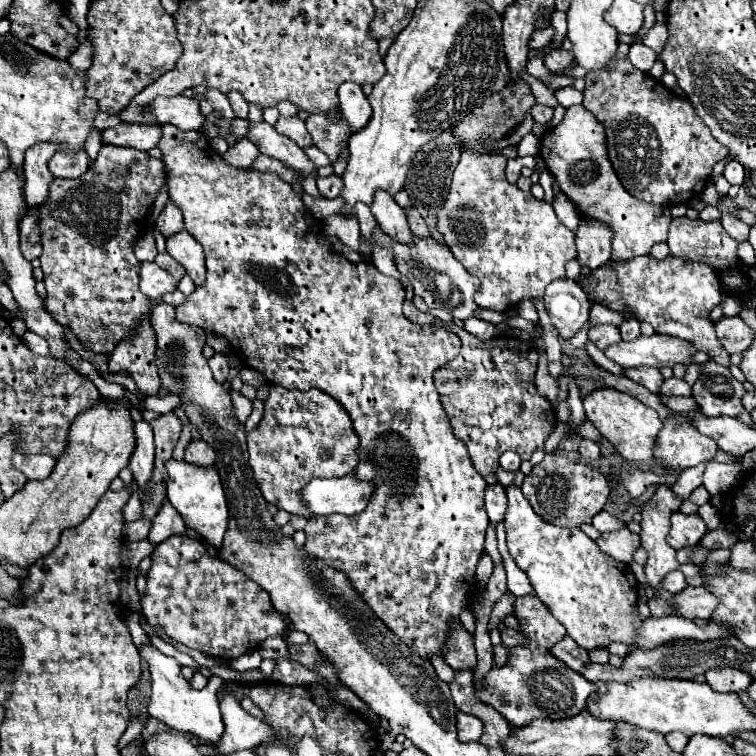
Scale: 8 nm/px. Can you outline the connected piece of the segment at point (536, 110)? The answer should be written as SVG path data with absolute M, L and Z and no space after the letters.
M536 104L532 106L532 118L534 122L540 122L540 124L548 124L554 116L554 110L550 106L544 106L544 104Z

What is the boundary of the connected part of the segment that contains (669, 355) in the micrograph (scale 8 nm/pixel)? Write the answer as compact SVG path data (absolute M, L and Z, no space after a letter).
M638 336L636 340L620 340L618 344L610 344L604 354L612 362L620 364L622 368L634 368L634 366L674 366L676 362L690 364L690 352L694 350L692 344L672 338L672 336Z

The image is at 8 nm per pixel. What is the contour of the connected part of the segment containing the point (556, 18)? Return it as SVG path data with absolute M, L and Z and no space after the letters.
M556 10L552 14L552 26L554 26L554 38L547 47L548 52L560 48L562 45L562 40L566 36L566 14L562 14L562 12Z

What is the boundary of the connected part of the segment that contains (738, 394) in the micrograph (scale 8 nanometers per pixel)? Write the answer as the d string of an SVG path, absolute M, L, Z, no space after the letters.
M708 360L700 378L694 384L694 398L700 410L708 416L740 416L744 412L744 386L730 374L728 368Z

